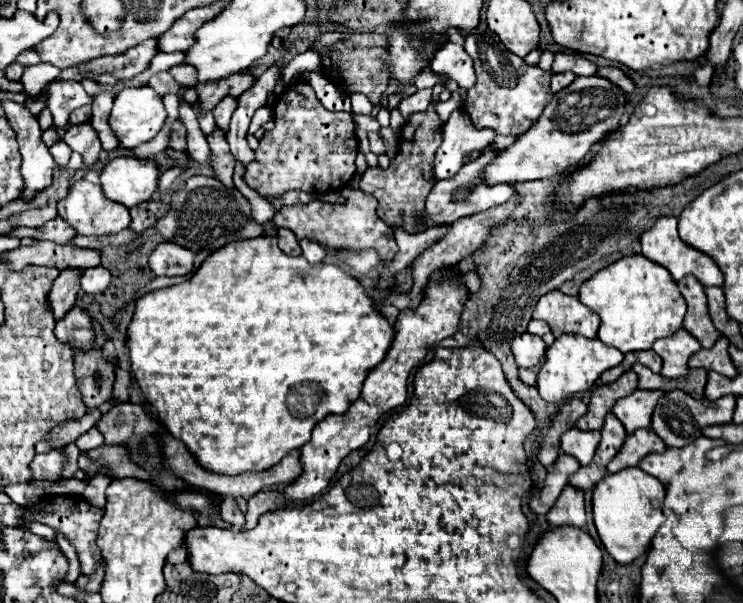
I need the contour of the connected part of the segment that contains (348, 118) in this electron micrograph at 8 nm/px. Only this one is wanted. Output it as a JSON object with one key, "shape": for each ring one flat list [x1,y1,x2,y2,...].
{"shape":[[298,82,286,88,274,102,274,130,264,132,256,158,246,166,244,180,258,194,282,196,288,190,324,194,342,190,356,174,356,124,350,112,330,112,316,98,312,86]]}

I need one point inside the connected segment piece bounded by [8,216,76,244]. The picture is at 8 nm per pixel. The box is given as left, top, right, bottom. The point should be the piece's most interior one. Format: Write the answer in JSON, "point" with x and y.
{"point":[58,231]}

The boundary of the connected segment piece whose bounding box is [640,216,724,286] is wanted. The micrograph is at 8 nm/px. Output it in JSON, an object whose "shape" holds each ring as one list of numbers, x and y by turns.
{"shape":[[672,216,660,218,660,222,656,222,656,226,652,226,652,230,644,232,640,236,640,246,642,246,642,256,664,266,676,282,688,274,692,274,698,282,702,282,702,286,722,286,722,282,724,282,724,276,720,274,720,268,712,262,712,258,708,258,706,254,694,250,692,246,688,246,680,240,678,230,676,230,676,218,672,218]]}

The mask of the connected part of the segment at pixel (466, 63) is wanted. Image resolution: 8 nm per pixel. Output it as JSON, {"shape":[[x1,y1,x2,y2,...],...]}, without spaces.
{"shape":[[454,42,444,44,436,52,430,64,430,70,442,76,448,76,450,80,456,80,460,88,472,88,476,84,472,58,466,54,462,46,456,46]]}

